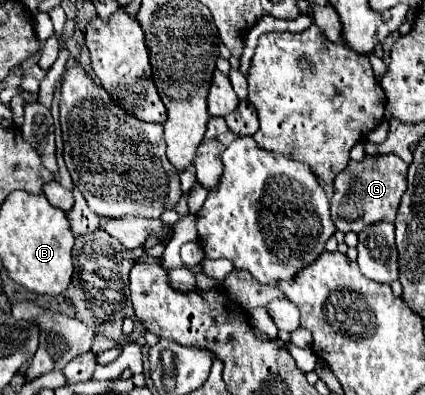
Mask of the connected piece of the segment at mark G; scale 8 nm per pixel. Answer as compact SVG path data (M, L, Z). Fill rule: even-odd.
M366 155L362 161L348 161L346 169L334 179L334 195L330 201L332 221L342 233L358 233L378 219L390 219L394 223L398 203L406 191L408 165L396 155Z

